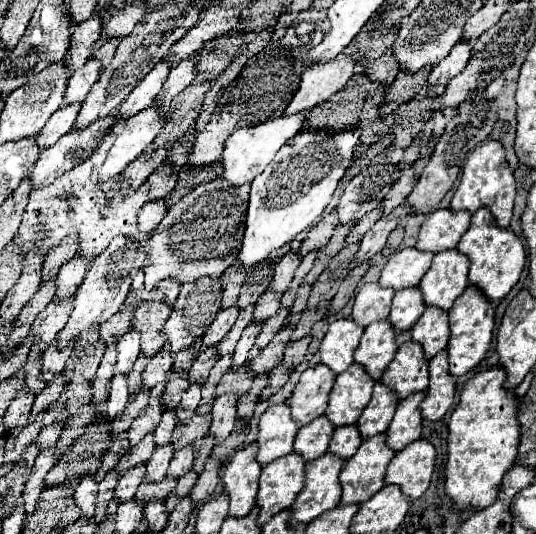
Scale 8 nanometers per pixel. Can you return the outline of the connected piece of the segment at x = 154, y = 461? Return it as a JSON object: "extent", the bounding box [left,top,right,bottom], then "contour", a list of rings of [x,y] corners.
{"extent":[145,445,173,481],"contour":[[[165,445],[165,447],[157,447],[147,463],[147,475],[145,479],[151,479],[151,481],[161,481],[165,475],[167,475],[167,467],[169,467],[169,461],[173,457],[173,445]]]}

